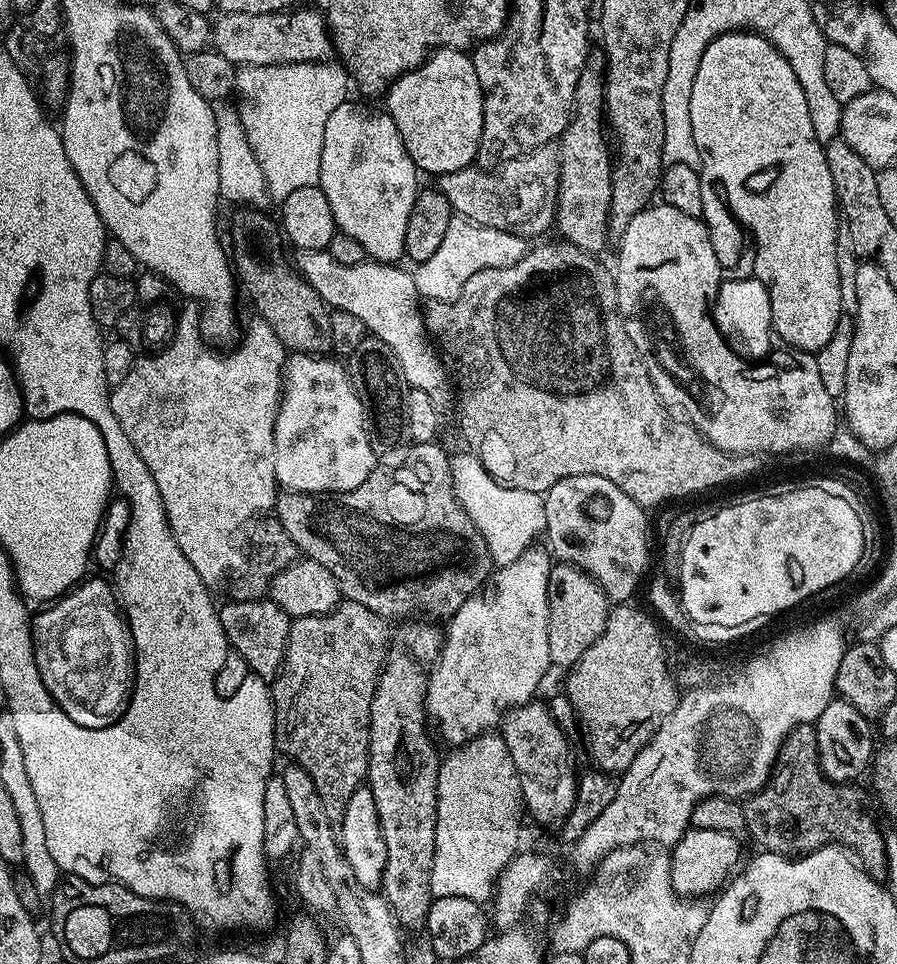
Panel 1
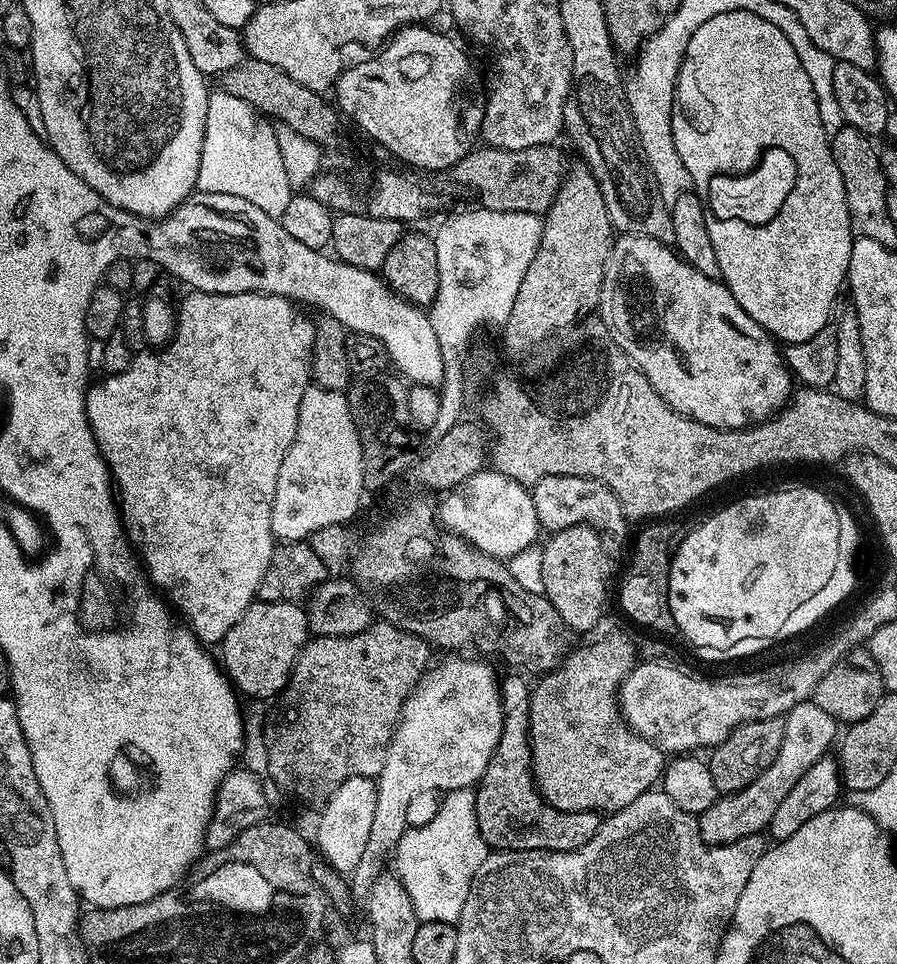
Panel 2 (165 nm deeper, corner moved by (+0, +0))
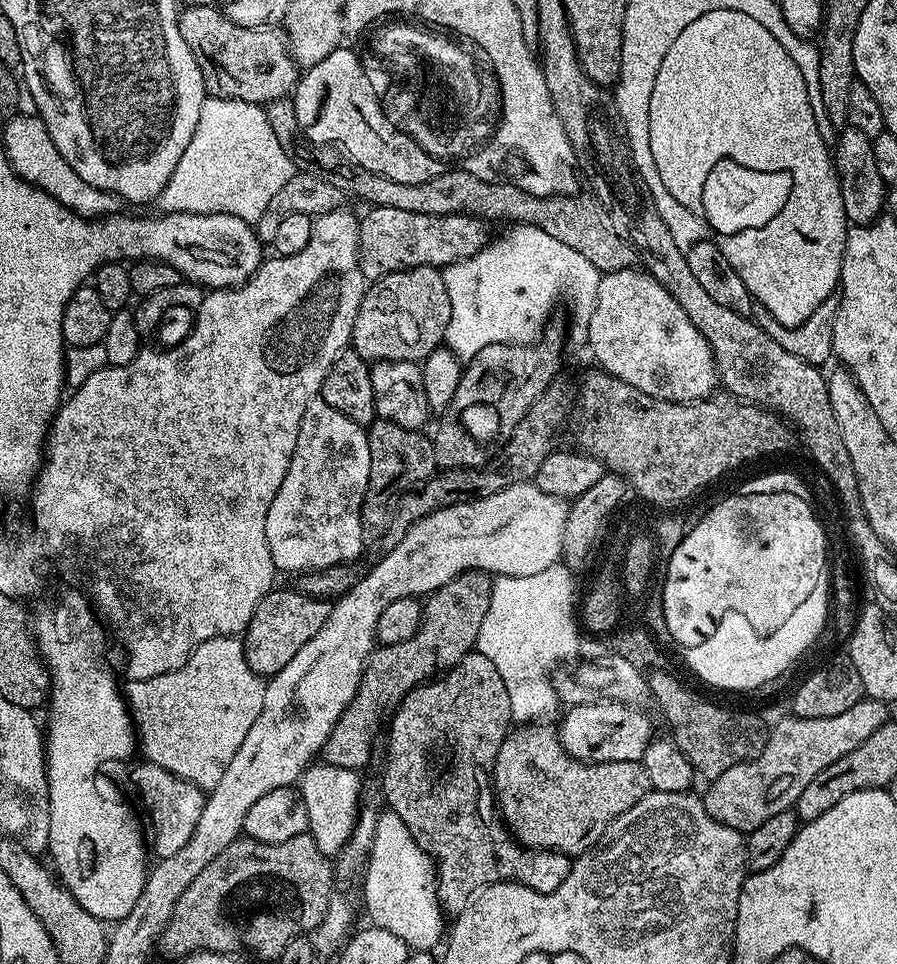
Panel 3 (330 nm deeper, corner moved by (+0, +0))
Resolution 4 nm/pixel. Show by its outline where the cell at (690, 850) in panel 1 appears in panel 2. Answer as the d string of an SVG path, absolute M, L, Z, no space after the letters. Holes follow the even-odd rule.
M811 699L803 700L801 704L790 709L783 717L783 722L782 746L778 750L772 765L763 768L754 778L754 782L750 782L745 788L737 792L717 795L716 801L710 806L710 810L706 810L698 817L700 833L708 844L729 844L730 842L738 842L738 838L763 833L767 829L770 818L774 818L774 810L778 810L782 798L786 798L786 794L790 794L794 782L798 782L798 778L802 778L802 774L806 774L806 770L810 770L810 766L814 766L814 762L818 762L825 756L829 751L828 747L831 744L833 747L838 736L838 721L830 714L826 714L826 710L822 710L822 706L812 703Z

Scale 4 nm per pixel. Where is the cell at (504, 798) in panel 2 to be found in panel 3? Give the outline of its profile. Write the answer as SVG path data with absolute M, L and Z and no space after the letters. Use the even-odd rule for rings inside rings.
M468 652L462 662L458 662L439 678L430 679L410 690L410 694L406 694L406 698L396 705L391 716L386 724L388 757L384 760L384 777L380 780L380 788L388 803L385 805L394 814L398 814L417 846L432 857L436 870L436 894L443 911L458 914L481 888L490 884L515 882L542 894L558 890L572 869L572 860L560 852L525 850L510 835L494 803L489 770L494 766L498 750L502 750L502 742L514 724L510 694L506 694L506 684L502 682L494 662L490 662L490 658L481 652ZM435 744L457 744L460 747L456 764L449 766L448 773L441 780L436 780L435 770L428 768L428 748Z

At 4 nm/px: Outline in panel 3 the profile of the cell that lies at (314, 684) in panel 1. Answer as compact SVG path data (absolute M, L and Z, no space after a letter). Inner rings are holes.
M464 572L455 576L446 582L446 586L428 593L422 604L424 613L420 628L414 638L386 644L373 651L360 679L360 689L324 744L322 756L327 763L364 770L372 760L372 743L382 732L384 708L395 709L410 690L433 679L437 673L447 672L475 649L478 630L482 630L482 618L486 618L486 610L490 610L492 582L493 577L486 572Z

